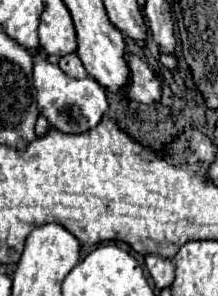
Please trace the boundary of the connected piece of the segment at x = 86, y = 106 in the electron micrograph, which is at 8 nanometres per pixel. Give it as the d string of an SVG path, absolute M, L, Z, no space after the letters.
M37 53L33 61L35 61L33 77L35 77L35 89L37 89L37 109L43 117L47 117L49 127L69 135L71 133L77 135L93 129L107 111L105 89L93 77L73 79L65 75L57 65L51 65L43 53Z

